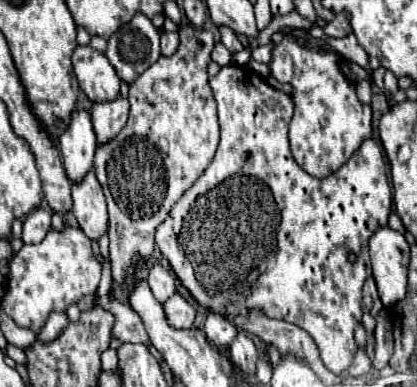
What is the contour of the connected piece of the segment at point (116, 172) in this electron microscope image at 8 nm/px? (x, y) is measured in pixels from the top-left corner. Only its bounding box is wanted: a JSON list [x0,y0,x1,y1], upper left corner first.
[95,25,219,285]

